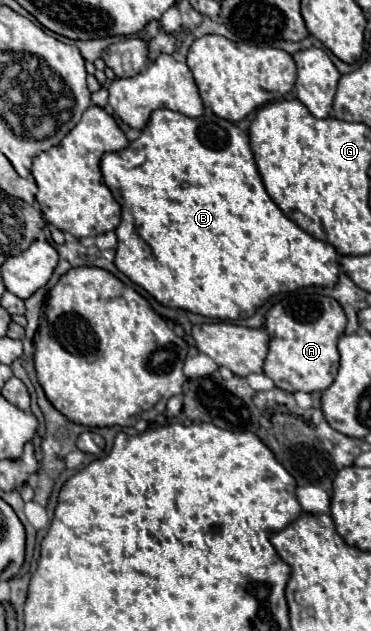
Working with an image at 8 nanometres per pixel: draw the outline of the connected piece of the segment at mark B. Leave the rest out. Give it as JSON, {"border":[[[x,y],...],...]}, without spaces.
{"border":[[[167,108],[155,110],[151,114],[149,124],[141,130],[141,136],[137,140],[133,140],[125,150],[111,152],[101,158],[101,172],[103,172],[105,184],[109,186],[109,190],[113,192],[115,200],[121,206],[121,224],[115,230],[117,238],[119,238],[115,266],[131,282],[135,282],[137,286],[147,290],[163,306],[181,308],[181,310],[201,314],[207,318],[217,318],[217,320],[245,320],[245,318],[251,318],[257,312],[257,308],[261,308],[275,294],[295,292],[305,286],[333,288],[339,280],[339,262],[337,262],[339,252],[335,250],[335,246],[331,246],[329,242],[317,240],[315,236],[305,232],[301,226],[297,226],[293,220],[289,220],[279,210],[279,206],[269,198],[269,194],[263,186],[263,180],[259,176],[257,164],[255,164],[255,158],[251,152],[249,136],[243,130],[239,130],[233,122],[215,116],[211,110],[205,110],[205,114],[199,118],[189,118],[189,116],[183,116],[183,114],[167,110]]]}

